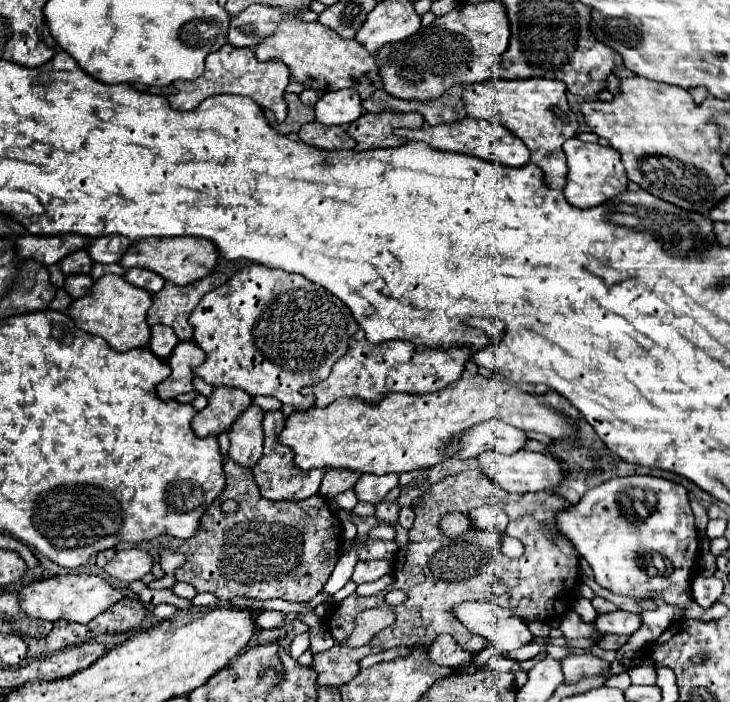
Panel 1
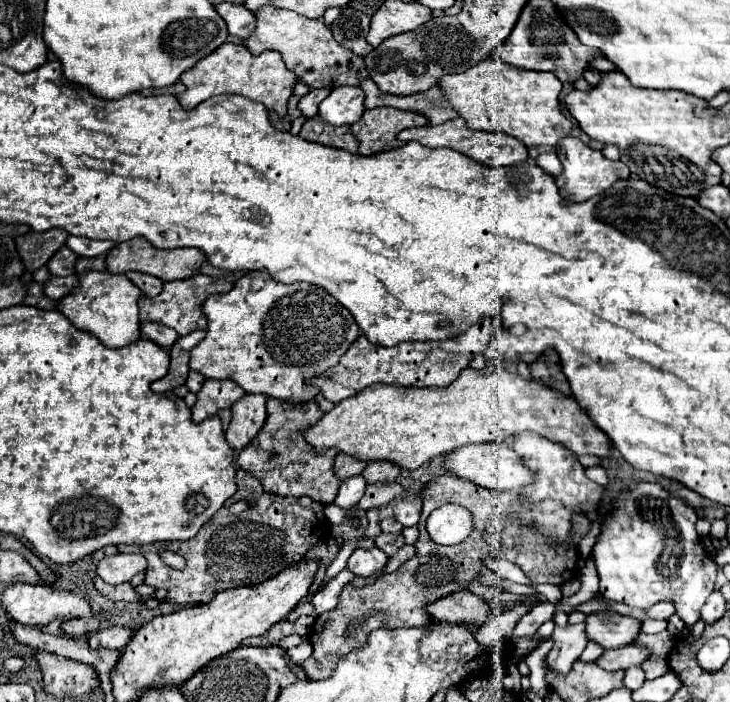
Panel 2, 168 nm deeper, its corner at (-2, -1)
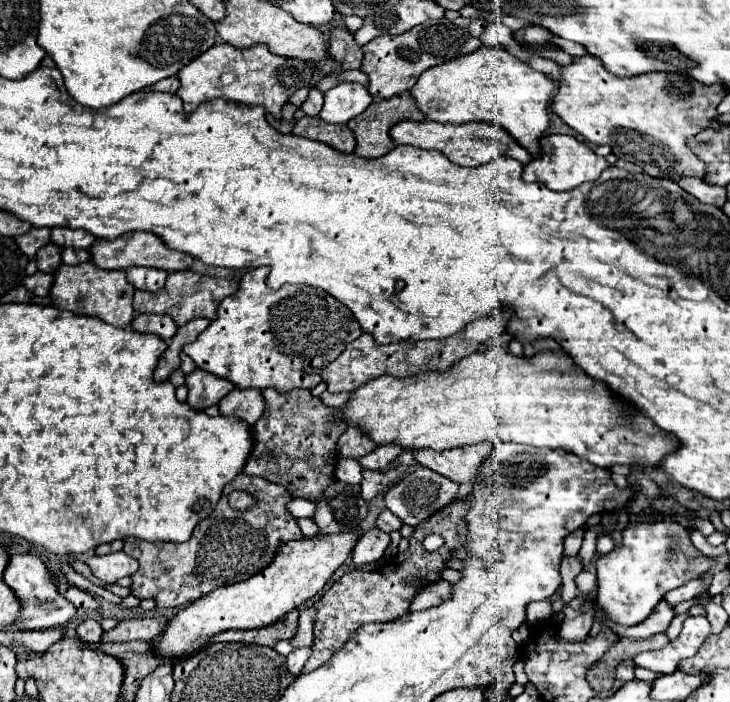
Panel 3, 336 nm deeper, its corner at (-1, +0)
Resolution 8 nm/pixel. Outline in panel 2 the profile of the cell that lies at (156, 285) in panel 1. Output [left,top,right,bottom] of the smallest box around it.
[126,271,164,297]

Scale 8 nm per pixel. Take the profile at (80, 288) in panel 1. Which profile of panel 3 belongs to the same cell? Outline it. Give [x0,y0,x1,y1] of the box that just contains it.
[23,272,53,296]

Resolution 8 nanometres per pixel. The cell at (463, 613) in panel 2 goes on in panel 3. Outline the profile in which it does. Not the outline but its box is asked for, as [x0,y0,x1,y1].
[411,580,453,612]

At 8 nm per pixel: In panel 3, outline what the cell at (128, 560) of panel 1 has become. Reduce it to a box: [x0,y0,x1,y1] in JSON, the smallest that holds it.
[87,552,139,584]

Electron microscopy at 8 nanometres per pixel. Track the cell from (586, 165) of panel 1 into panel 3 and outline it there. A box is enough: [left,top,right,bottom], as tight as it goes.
[523,134,609,192]

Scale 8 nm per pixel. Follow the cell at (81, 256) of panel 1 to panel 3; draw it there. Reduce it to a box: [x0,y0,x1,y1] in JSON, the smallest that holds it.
[35,244,61,274]

